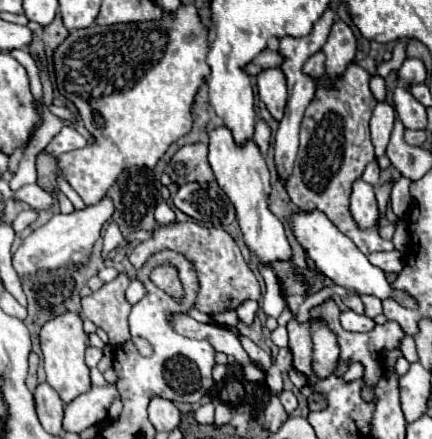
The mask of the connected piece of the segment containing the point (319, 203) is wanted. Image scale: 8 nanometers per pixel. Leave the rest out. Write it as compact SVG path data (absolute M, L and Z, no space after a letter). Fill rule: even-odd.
M350 64L348 70L346 70L346 74L330 90L320 88L320 82L322 80L318 80L316 96L314 96L312 104L306 108L306 116L302 120L302 128L300 128L300 152L298 152L296 162L294 162L292 178L284 180L286 182L286 192L288 192L290 200L300 208L300 212L312 212L312 210L324 212L330 218L330 222L340 232L344 232L350 240L354 240L354 244L364 254L372 254L372 252L378 252L378 250L394 250L394 244L392 242L380 238L380 234L378 234L378 222L376 222L374 228L360 230L358 224L354 222L354 218L350 216L352 182L356 178L360 178L362 172L364 172L364 168L366 168L366 164L374 160L374 146L372 146L372 140L370 140L368 122L370 122L370 116L372 116L372 108L378 102L376 102L376 98L370 92L368 80L370 80L370 74L364 68L360 68L358 64Z

